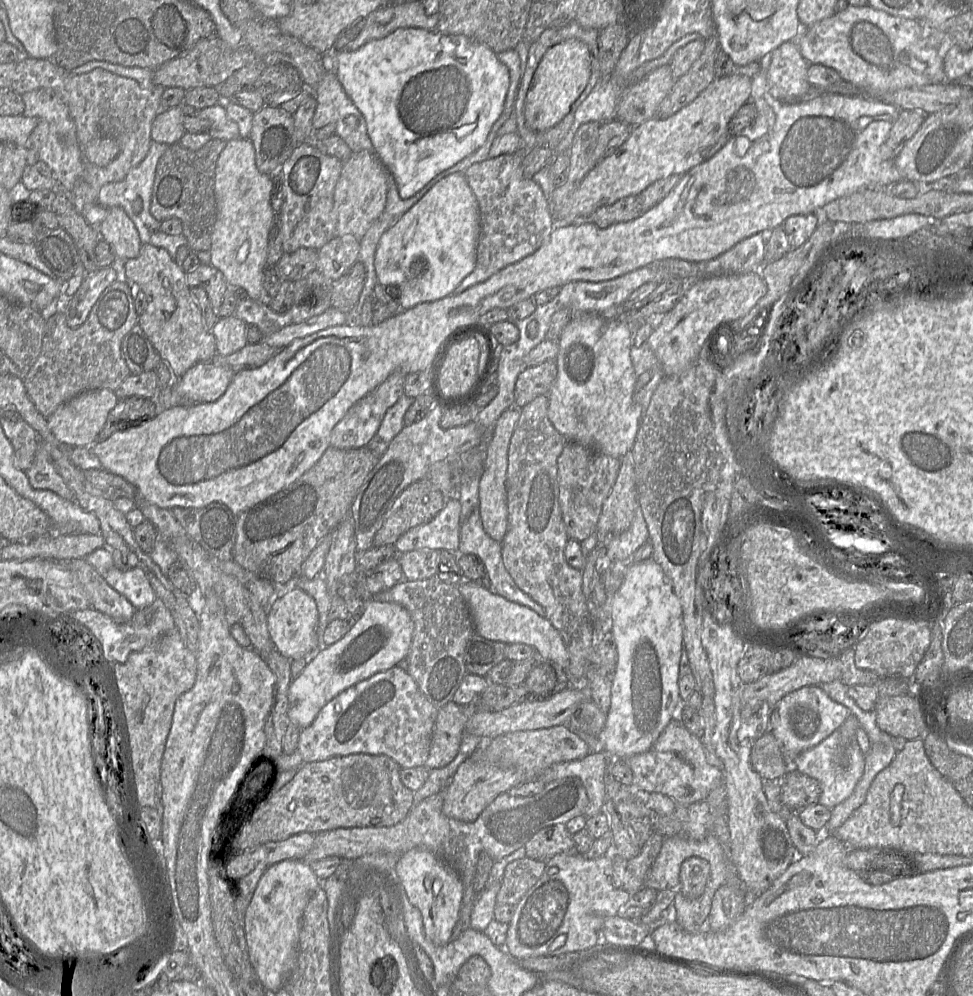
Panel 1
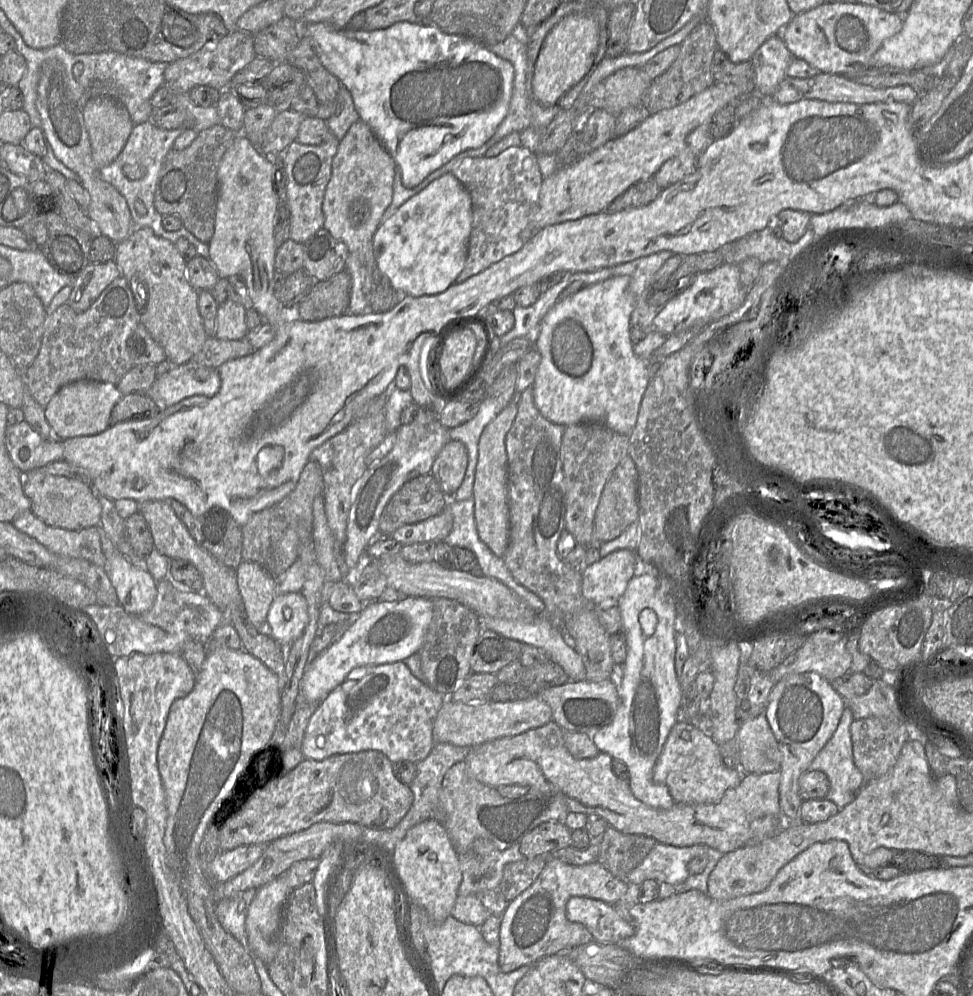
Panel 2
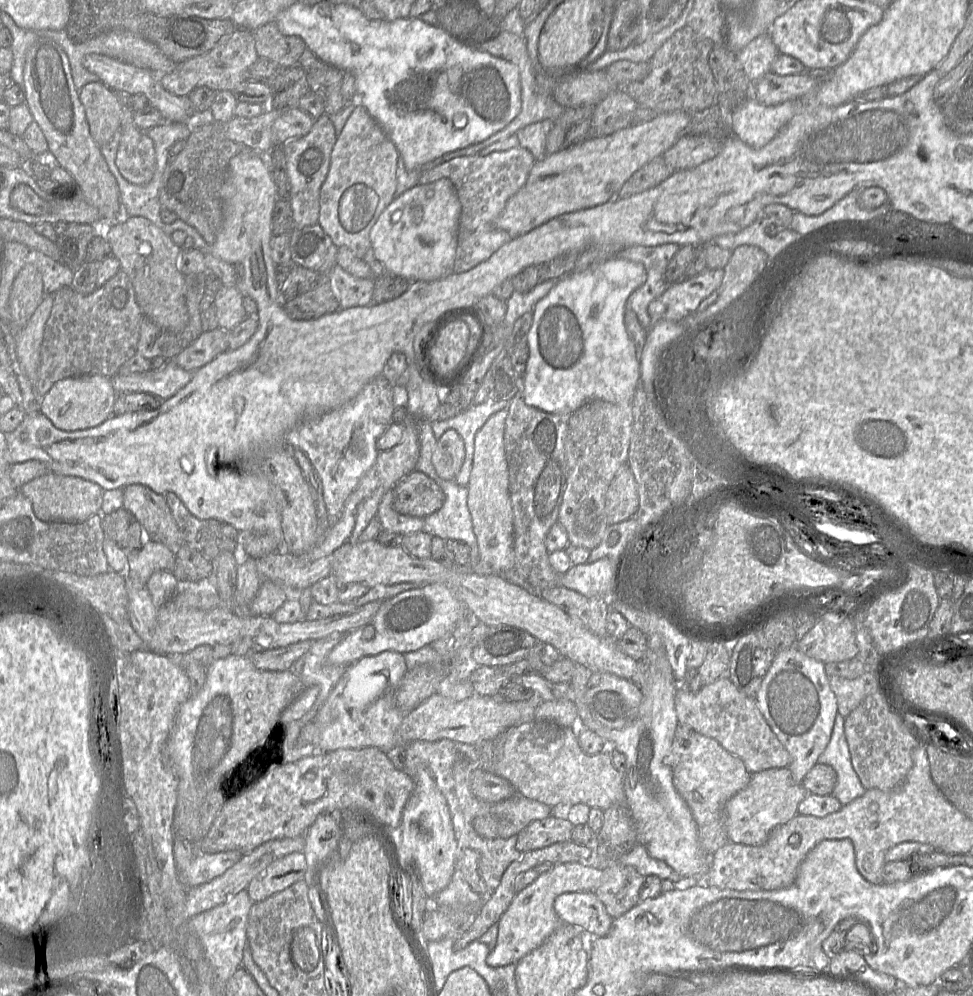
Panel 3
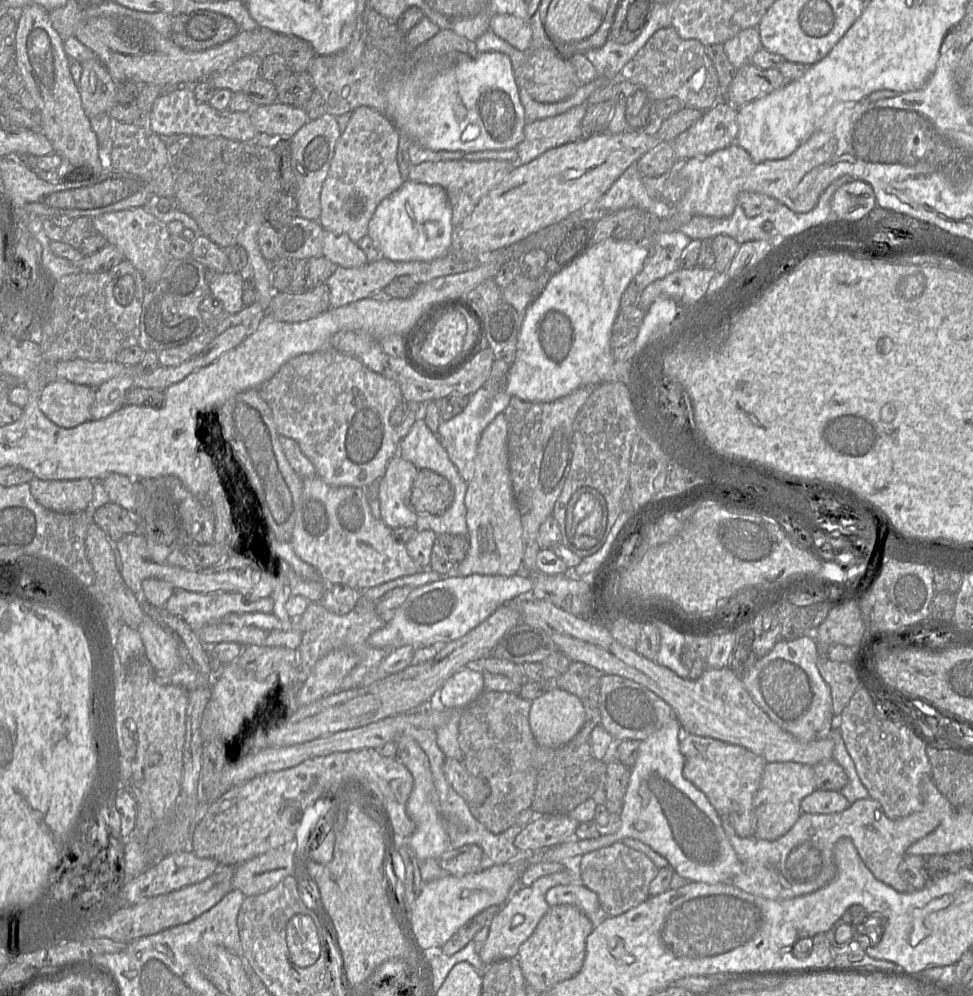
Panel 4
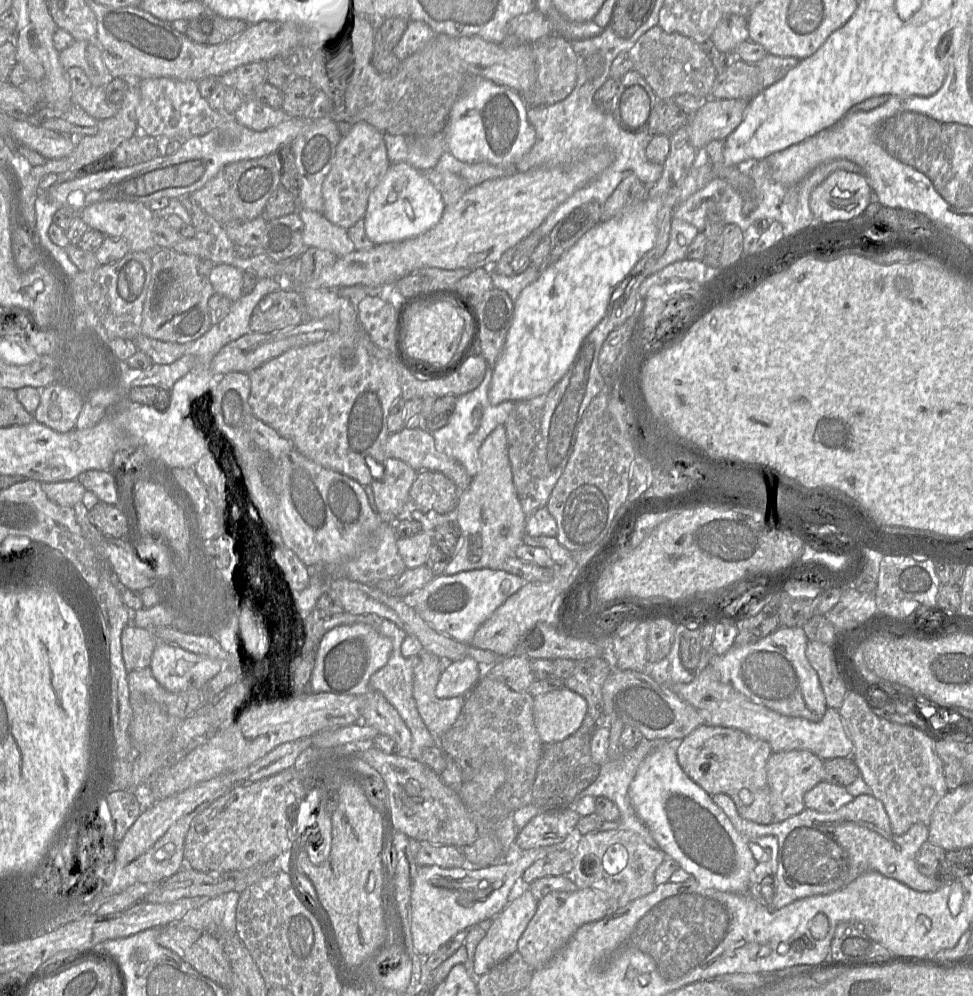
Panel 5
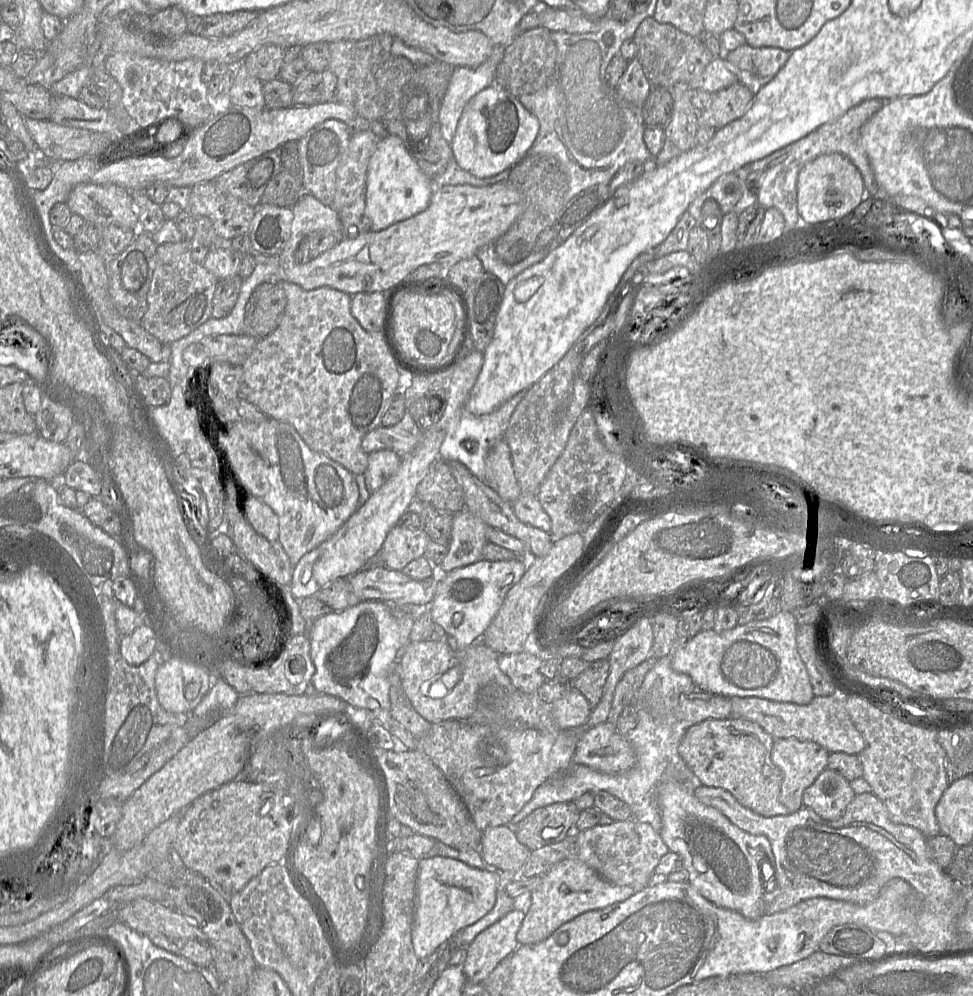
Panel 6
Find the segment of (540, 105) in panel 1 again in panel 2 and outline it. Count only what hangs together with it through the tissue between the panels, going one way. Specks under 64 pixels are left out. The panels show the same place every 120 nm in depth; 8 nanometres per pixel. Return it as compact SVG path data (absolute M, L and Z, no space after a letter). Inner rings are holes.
M568 14L546 35L540 48L532 80L533 93L543 106L553 106L581 79L590 76L599 44L599 30L593 17Z

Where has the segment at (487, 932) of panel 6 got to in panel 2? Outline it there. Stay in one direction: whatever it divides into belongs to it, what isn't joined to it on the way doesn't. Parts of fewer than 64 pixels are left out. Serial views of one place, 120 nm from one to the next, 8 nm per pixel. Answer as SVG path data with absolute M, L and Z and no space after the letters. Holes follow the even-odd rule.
M548 858L533 884L510 901L501 915L498 960L500 969L511 972L523 965L533 965L544 957L566 952L592 941L592 934L583 924L567 919L568 900L573 896L582 896L613 905L627 889L627 881L615 877L597 861L571 865L556 858Z

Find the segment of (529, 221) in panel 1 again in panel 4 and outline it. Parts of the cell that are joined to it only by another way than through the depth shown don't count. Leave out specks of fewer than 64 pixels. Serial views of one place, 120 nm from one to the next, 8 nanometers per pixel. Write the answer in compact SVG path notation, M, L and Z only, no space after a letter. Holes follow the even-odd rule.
M518 158L518 163L511 163L509 161L503 161L503 160L481 160L481 161L451 160L451 161L440 161L440 162L424 162L417 166L413 166L410 169L408 179L417 183L425 183L428 185L440 185L446 190L446 193L451 205L451 209L452 209L452 224L453 224L453 227L455 228L459 226L473 212L473 210L475 209L479 201L484 196L486 196L492 189L494 189L513 169L515 169L516 167L520 165L523 165L523 164L519 164L519 158Z

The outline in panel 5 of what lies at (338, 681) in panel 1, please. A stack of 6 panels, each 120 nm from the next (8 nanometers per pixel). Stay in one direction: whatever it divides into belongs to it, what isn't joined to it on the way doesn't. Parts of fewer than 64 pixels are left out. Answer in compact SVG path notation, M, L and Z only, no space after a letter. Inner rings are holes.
M489 568L462 571L451 576L442 574L413 593L409 602L418 615L437 632L470 644L477 629L491 614L527 583L518 575Z

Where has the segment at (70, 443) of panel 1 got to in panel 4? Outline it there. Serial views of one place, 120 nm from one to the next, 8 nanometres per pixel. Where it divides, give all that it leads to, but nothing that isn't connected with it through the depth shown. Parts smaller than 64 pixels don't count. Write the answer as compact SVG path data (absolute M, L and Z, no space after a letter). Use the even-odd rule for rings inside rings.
M59 380L44 385L39 401L39 408L55 425L61 428L74 428L91 420L90 408L94 400L95 388Z

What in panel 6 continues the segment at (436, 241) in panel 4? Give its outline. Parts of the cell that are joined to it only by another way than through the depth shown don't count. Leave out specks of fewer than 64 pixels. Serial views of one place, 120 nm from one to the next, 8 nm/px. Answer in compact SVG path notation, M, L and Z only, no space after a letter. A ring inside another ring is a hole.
M388 134L378 140L367 171L366 214L371 221L371 230L384 230L423 212L430 204L433 189L433 179L422 172L400 138Z

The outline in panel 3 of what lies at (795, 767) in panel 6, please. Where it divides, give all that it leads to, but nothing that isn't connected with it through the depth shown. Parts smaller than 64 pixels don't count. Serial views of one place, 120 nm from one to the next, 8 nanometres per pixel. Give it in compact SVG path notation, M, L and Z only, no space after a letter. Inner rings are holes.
M788 767L771 768L752 774L747 786L725 804L729 842L751 846L765 843L776 827L798 814L798 806L807 795L803 785L794 781Z

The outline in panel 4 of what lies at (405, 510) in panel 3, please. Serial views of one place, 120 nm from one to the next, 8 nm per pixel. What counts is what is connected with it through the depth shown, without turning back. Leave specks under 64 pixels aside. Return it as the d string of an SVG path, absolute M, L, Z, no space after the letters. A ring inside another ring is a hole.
M420 469L407 497L407 505L417 514L443 514L452 504L454 490L443 476Z

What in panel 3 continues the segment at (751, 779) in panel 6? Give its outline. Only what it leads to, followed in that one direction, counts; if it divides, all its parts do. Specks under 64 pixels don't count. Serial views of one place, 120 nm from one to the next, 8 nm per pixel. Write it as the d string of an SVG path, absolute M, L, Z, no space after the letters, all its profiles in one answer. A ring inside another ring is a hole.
M680 724L663 762L672 769L673 785L692 813L702 850L712 857L729 842L725 804L747 786L752 774L746 770L740 758L725 750L715 739Z

